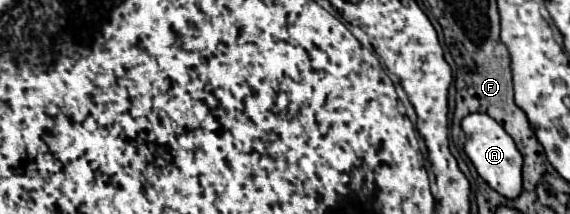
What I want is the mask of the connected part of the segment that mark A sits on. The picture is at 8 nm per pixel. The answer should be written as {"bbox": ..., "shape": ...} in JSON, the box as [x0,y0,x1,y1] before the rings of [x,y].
{"bbox":[462,113,522,197],"shape":[[[470,113],[462,119],[462,131],[466,135],[464,153],[474,163],[478,175],[500,195],[516,197],[522,191],[522,155],[516,149],[512,137],[486,113]]]}

